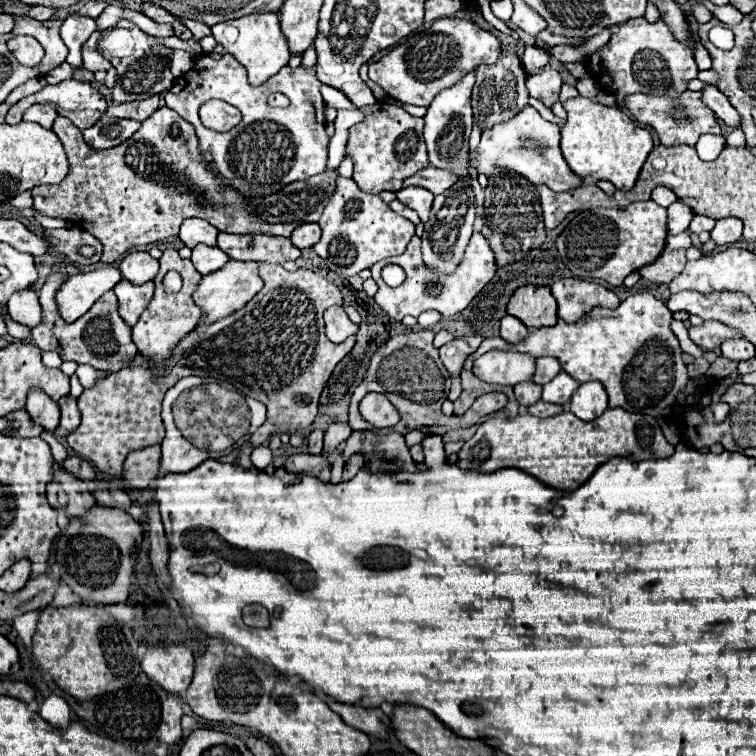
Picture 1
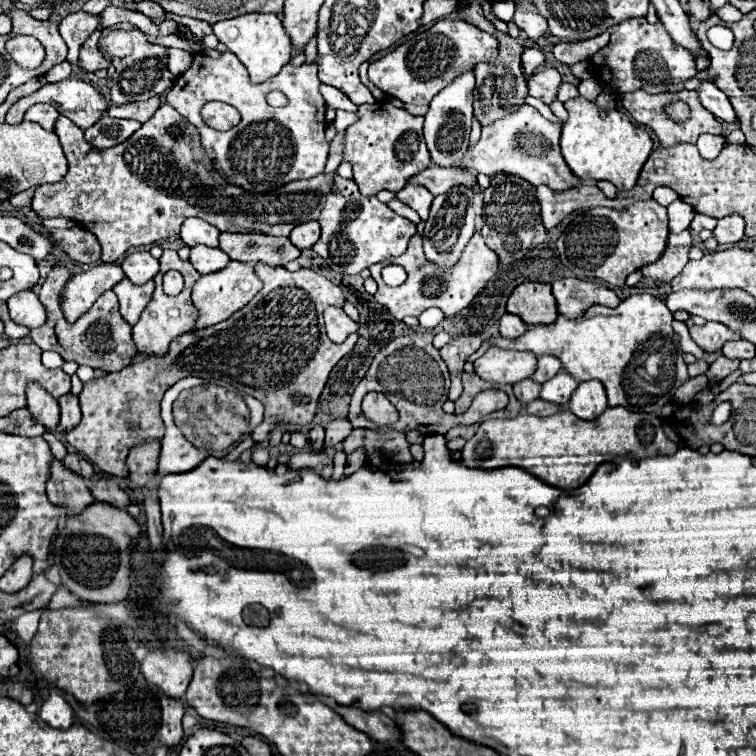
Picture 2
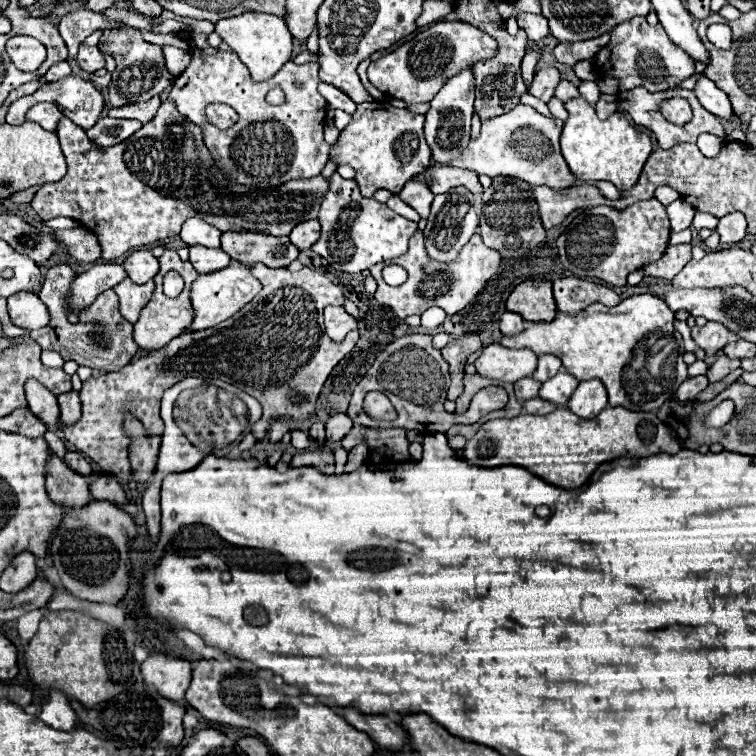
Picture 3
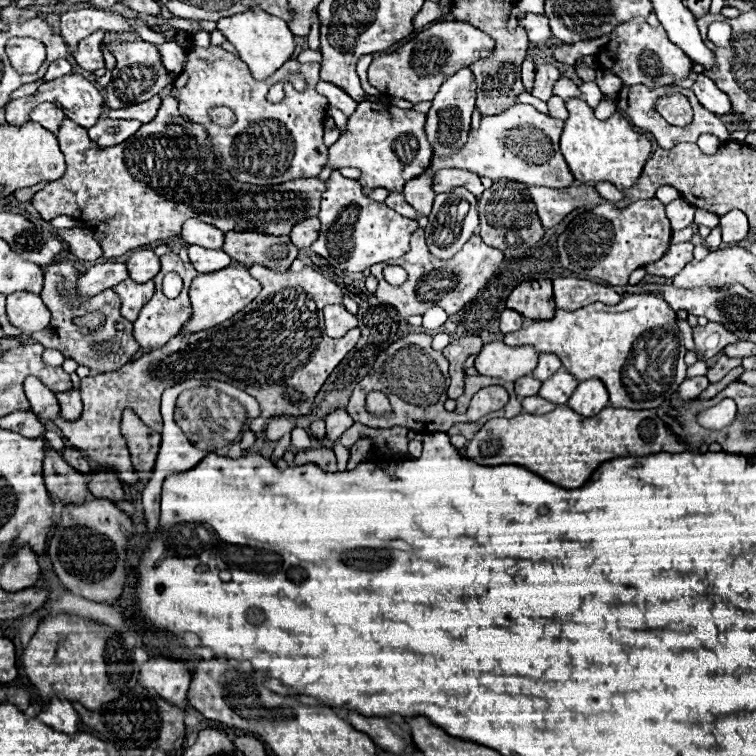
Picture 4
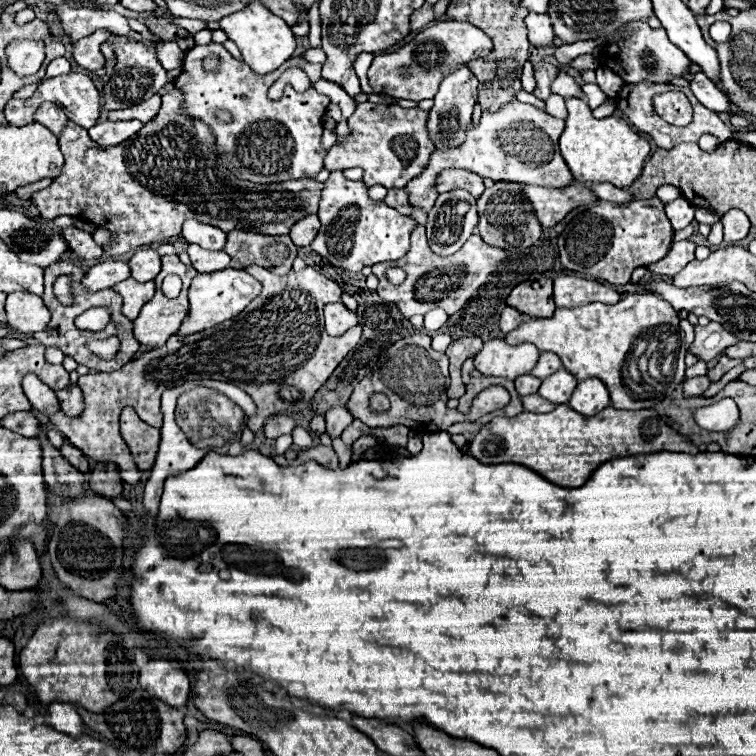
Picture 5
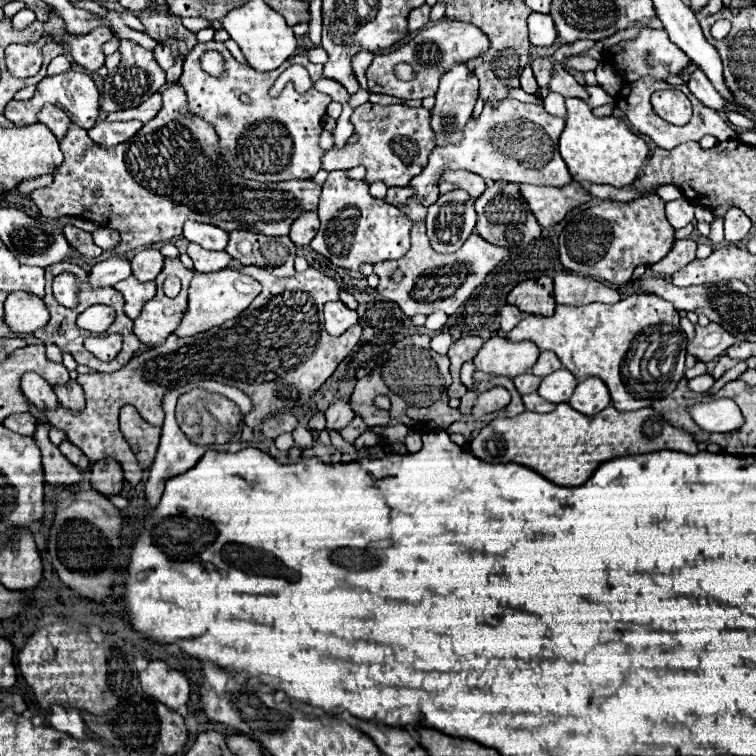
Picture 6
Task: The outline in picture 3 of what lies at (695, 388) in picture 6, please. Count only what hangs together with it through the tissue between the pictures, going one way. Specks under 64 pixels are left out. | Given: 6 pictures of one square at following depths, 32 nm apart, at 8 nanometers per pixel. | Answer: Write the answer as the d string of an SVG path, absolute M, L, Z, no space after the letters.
M705 375L688 378L688 380L685 380L678 387L678 390L675 392L675 396L680 402L693 401L695 400L696 395L704 390L708 385L709 381Z

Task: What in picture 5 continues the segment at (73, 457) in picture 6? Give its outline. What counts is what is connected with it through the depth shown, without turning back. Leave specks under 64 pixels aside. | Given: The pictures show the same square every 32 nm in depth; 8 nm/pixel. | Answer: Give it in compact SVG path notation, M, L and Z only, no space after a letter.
M64 444L64 446L60 448L60 452L62 452L62 456L64 456L74 468L78 468L80 472L90 472L88 458L86 458L78 448L74 448L74 446L70 446L70 444Z

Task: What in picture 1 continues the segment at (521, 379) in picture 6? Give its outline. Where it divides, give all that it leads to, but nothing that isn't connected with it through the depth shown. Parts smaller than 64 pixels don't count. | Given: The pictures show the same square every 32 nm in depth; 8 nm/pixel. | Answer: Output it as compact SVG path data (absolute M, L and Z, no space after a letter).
M522 382L514 386L514 396L522 408L528 408L528 404L536 404L536 400L540 400L540 392L542 386L534 382Z

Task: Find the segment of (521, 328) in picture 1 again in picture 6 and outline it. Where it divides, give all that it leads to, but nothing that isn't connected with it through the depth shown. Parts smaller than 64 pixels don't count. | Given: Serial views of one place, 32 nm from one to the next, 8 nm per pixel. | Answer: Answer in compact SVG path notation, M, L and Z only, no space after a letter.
M506 304L500 312L500 326L504 332L510 332L512 328L516 328L516 324L520 324L522 320L522 312L518 308L512 308L510 304Z

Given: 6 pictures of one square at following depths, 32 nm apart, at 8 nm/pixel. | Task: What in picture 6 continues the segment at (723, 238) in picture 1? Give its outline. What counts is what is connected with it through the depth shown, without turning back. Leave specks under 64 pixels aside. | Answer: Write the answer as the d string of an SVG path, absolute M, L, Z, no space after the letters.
M730 208L724 214L724 240L726 242L742 240L750 232L750 228L752 228L752 222L742 210Z

